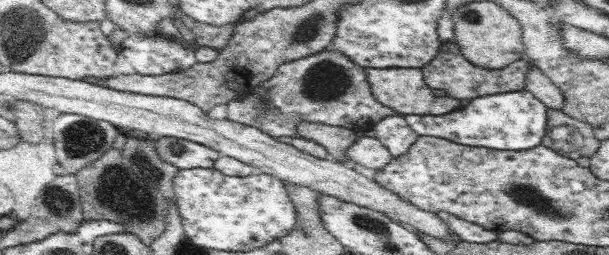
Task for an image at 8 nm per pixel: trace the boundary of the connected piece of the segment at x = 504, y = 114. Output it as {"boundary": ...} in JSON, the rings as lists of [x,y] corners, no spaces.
{"boundary":[[[528,90],[497,93],[471,99],[469,105],[444,115],[402,115],[419,136],[446,139],[460,145],[504,151],[538,147],[546,135],[547,107]]]}

